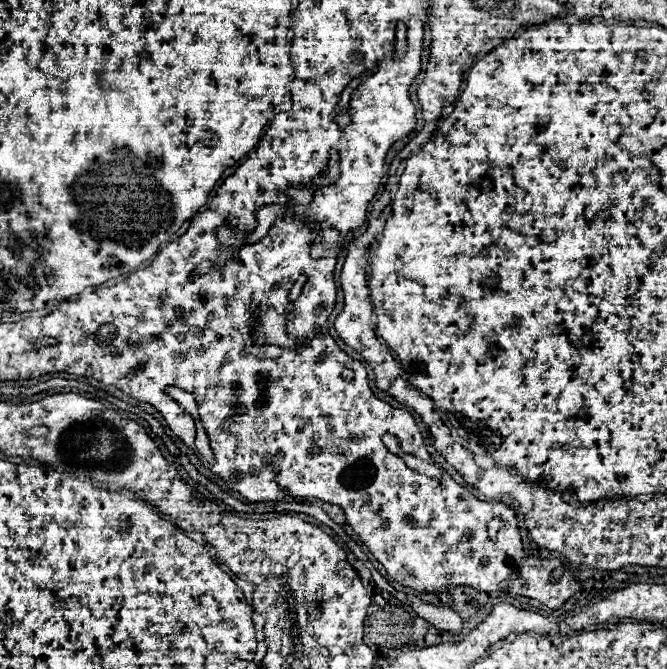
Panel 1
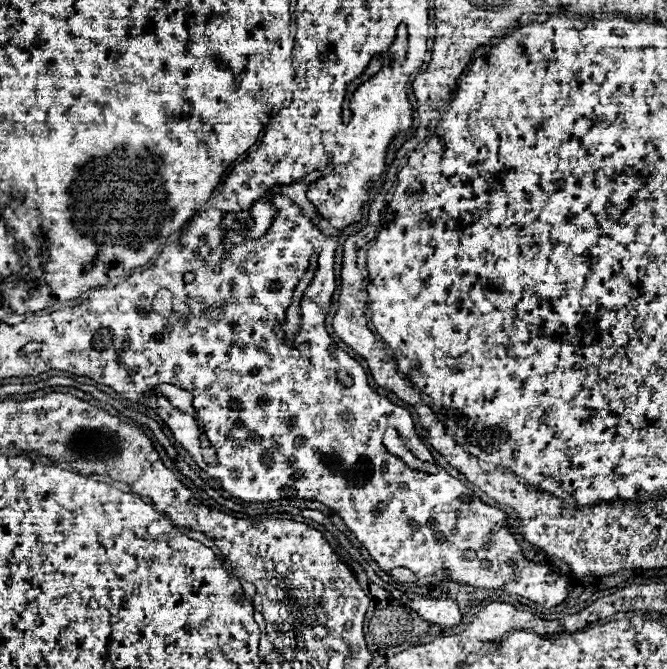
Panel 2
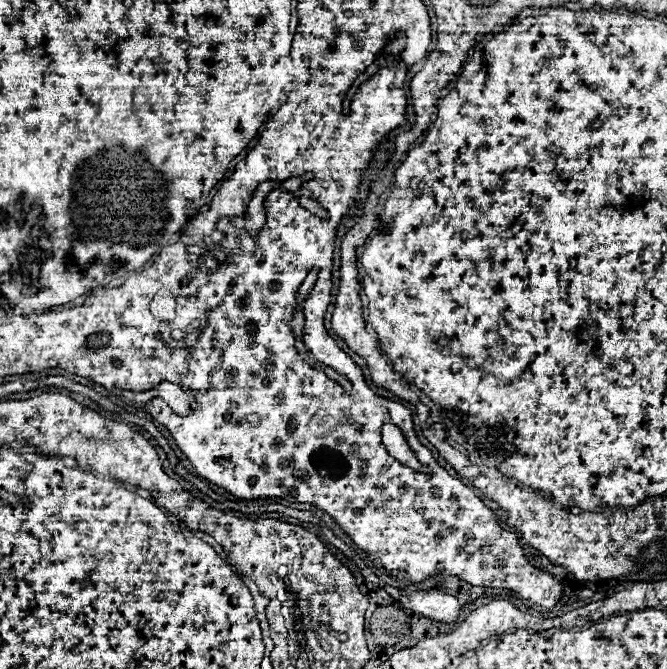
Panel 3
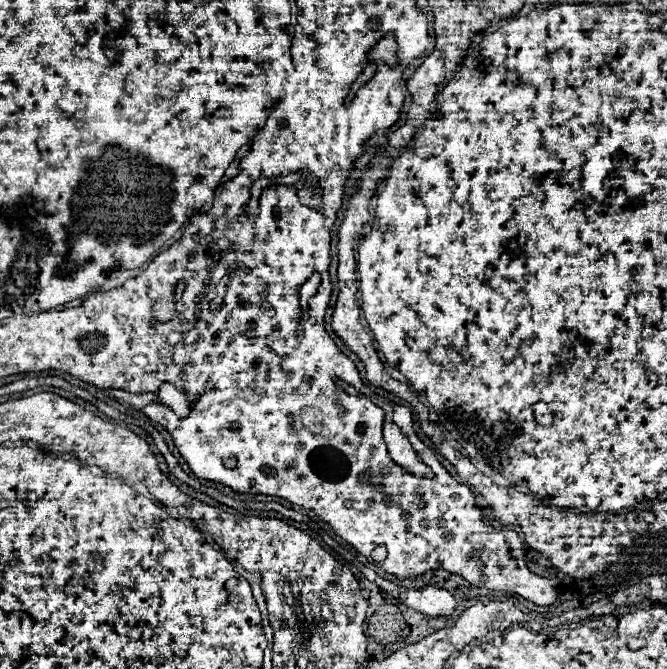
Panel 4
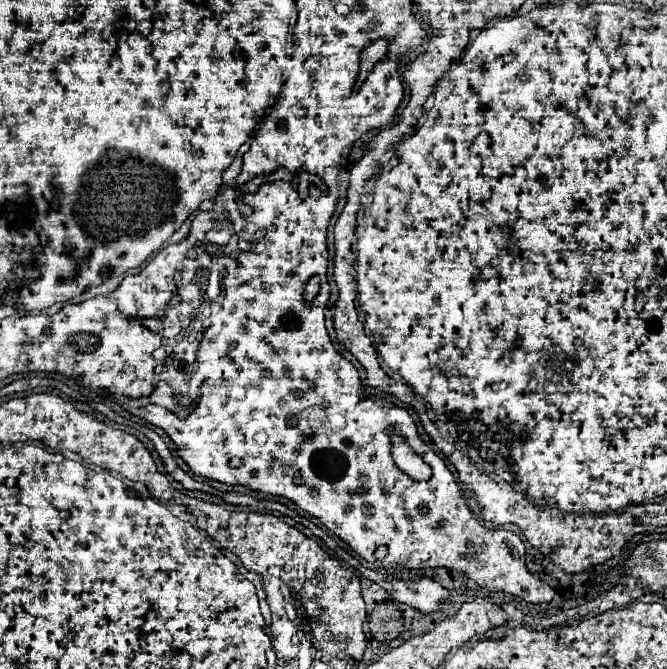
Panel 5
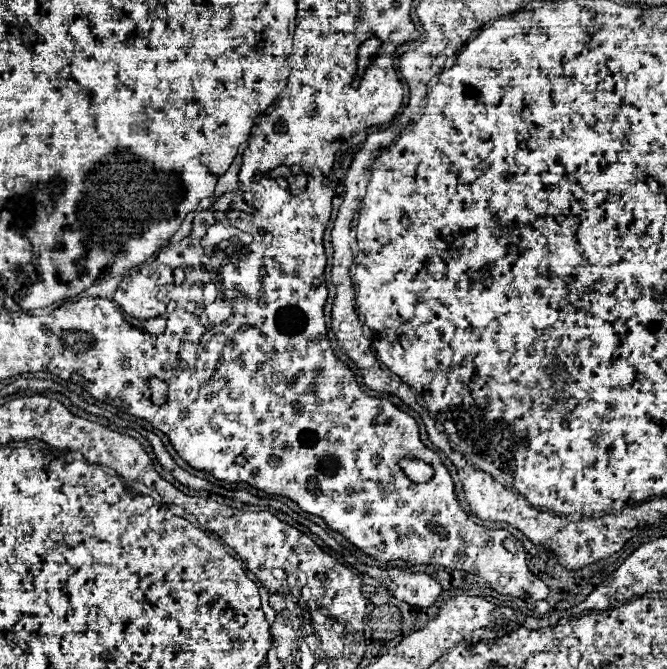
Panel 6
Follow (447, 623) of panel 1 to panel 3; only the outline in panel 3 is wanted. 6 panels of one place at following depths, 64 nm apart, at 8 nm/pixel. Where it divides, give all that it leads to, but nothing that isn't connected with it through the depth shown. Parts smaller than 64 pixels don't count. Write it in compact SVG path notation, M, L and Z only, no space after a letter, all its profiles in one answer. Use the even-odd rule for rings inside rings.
M438 588L426 590L426 592L412 592L410 594L410 602L404 605L405 608L414 610L430 620L438 620L438 622L456 622L458 618L458 600L456 596L450 596Z

